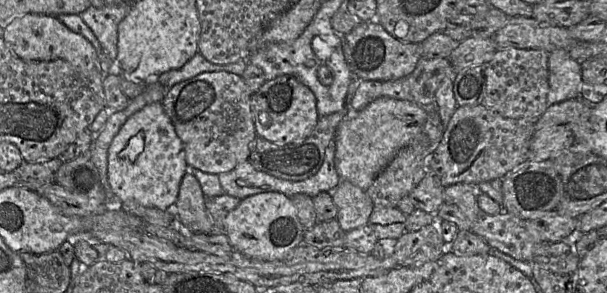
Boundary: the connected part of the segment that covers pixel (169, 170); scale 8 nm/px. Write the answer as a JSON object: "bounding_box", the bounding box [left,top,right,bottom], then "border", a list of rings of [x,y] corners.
{"bounding_box":[108,102,187,210],"border":[[[158,102],[148,104],[130,116],[108,150],[108,182],[122,203],[135,202],[144,207],[166,210],[177,201],[187,167],[183,143]]]}

